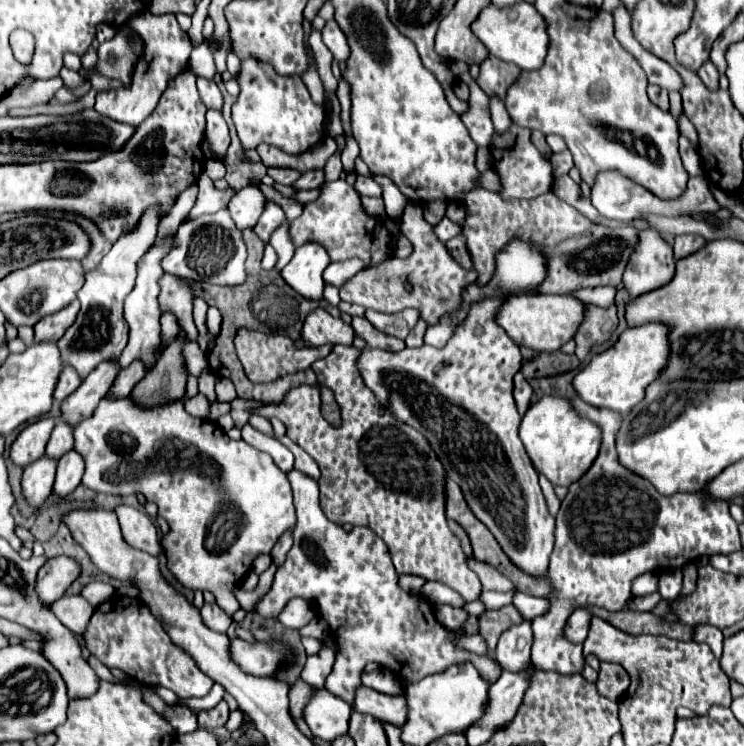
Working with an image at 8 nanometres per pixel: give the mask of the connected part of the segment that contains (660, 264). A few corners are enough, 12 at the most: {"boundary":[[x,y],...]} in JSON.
{"boundary":[[654,229],[638,233],[624,269],[632,297],[674,275],[672,243]]}

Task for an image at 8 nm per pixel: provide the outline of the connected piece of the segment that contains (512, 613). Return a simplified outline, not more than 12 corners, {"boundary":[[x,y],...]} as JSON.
{"boundary":[[514,605],[480,615],[480,635],[494,651],[500,633],[524,617]]}

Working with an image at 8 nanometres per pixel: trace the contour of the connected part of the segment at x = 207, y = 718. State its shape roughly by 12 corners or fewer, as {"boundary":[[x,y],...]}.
{"boundary":[[220,701],[212,711],[198,715],[204,729],[224,727],[228,721],[228,705]]}

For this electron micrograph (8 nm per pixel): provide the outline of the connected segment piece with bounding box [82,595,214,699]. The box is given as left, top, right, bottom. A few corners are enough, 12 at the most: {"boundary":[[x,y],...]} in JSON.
{"boundary":[[114,595],[82,635],[108,669],[180,699],[212,691],[140,599]]}

